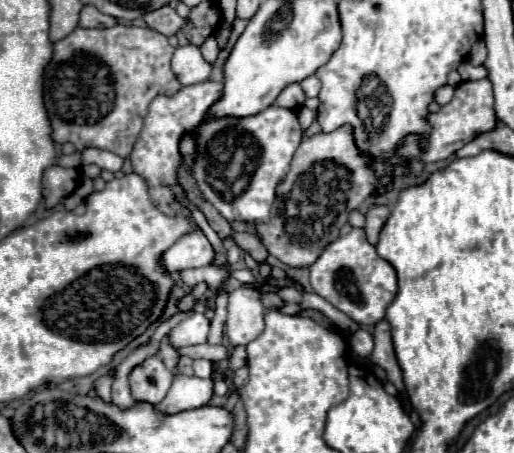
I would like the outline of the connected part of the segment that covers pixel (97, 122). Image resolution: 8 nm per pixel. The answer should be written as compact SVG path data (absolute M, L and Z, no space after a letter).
M116 25L110 29L84 29L78 27L70 37L54 43L54 57L44 71L44 103L52 121L52 139L58 145L72 143L76 151L86 147L108 149L120 157L128 157L134 149L134 143L144 127L144 117L154 97L176 95L182 85L176 79L170 61L174 47L168 43L168 37L154 29L126 27Z

